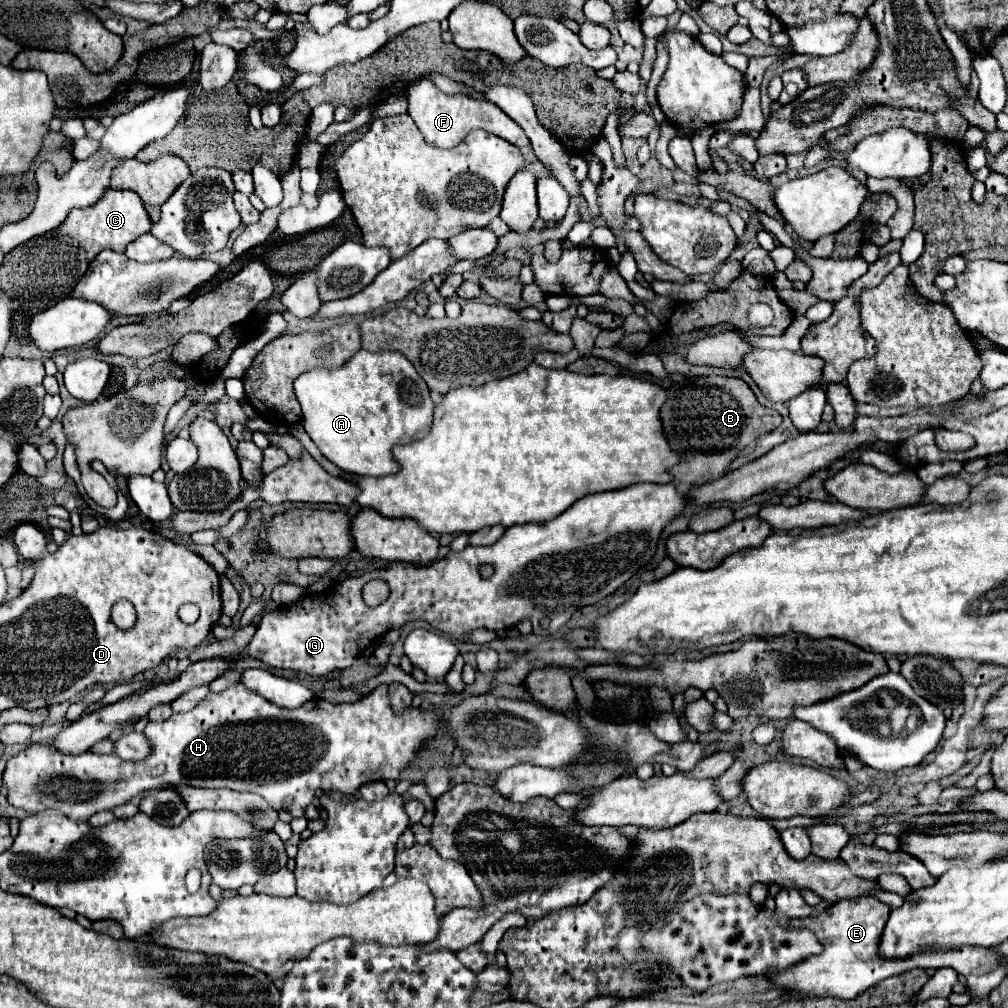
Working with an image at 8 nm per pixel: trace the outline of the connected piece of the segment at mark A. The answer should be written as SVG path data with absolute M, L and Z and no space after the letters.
M359 350L341 368L315 368L295 380L301 404L301 424L321 454L345 472L385 476L397 472L391 456L395 444L411 444L431 430L433 402L425 380L413 364L395 350Z

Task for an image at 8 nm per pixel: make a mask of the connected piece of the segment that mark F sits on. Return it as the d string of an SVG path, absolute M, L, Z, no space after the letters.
M415 80L407 88L407 100L409 100L409 114L419 126L421 134L431 146L437 148L453 148L457 146L471 130L487 130L507 142L511 142L517 148L529 146L529 140L525 136L525 130L513 122L501 108L495 104L489 104L487 100L477 100L465 94L445 94L441 92L431 80Z

